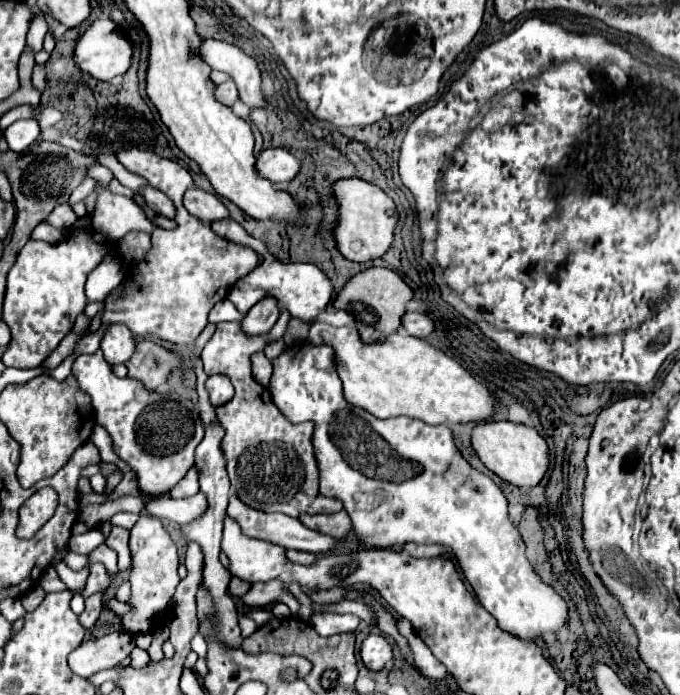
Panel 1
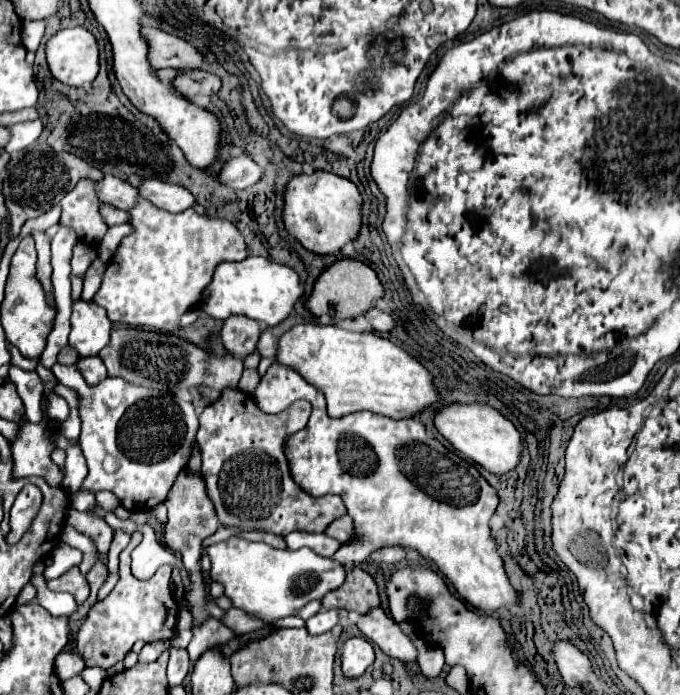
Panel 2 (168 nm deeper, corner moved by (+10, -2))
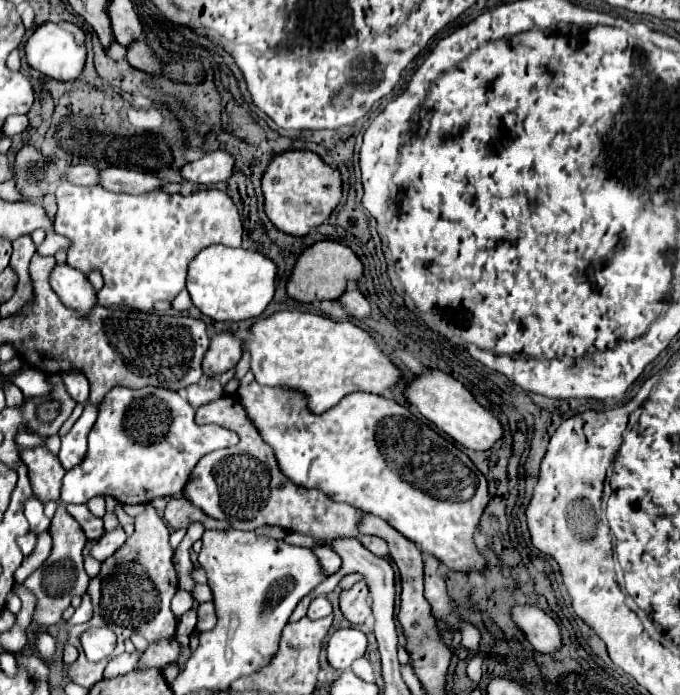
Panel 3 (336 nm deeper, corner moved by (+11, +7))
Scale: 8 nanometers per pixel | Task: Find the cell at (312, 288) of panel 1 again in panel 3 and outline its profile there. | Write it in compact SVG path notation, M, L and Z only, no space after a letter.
M210 246L200 250L188 266L186 290L190 292L192 304L208 318L218 322L238 322L260 316L274 296L276 264L254 250Z

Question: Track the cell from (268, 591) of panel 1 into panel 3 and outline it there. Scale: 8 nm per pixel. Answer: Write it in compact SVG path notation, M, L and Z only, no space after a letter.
M194 584L194 588L192 588L192 596L194 596L196 602L208 602L208 600L212 600L210 586L208 586L208 584Z

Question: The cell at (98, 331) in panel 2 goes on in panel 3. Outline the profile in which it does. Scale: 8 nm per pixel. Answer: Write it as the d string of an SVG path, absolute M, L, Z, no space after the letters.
M68 264L54 266L50 274L50 286L68 308L88 314L96 306L96 294L88 278Z

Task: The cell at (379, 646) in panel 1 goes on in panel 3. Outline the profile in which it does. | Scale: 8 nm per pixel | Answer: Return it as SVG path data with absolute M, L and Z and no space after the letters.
M340 628L336 630L326 644L328 664L336 670L348 670L350 664L364 656L366 636L358 628Z

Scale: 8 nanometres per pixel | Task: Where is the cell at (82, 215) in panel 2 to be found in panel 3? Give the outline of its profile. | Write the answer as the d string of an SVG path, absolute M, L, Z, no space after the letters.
M62 182L56 190L58 214L54 232L70 240L69 266L80 271L100 270L104 288L98 292L100 306L130 306L136 310L152 310L156 300L172 300L186 286L186 272L190 260L212 244L224 244L238 248L242 244L242 222L232 198L222 190L198 190L190 194L116 194L102 190L100 186L74 186Z

